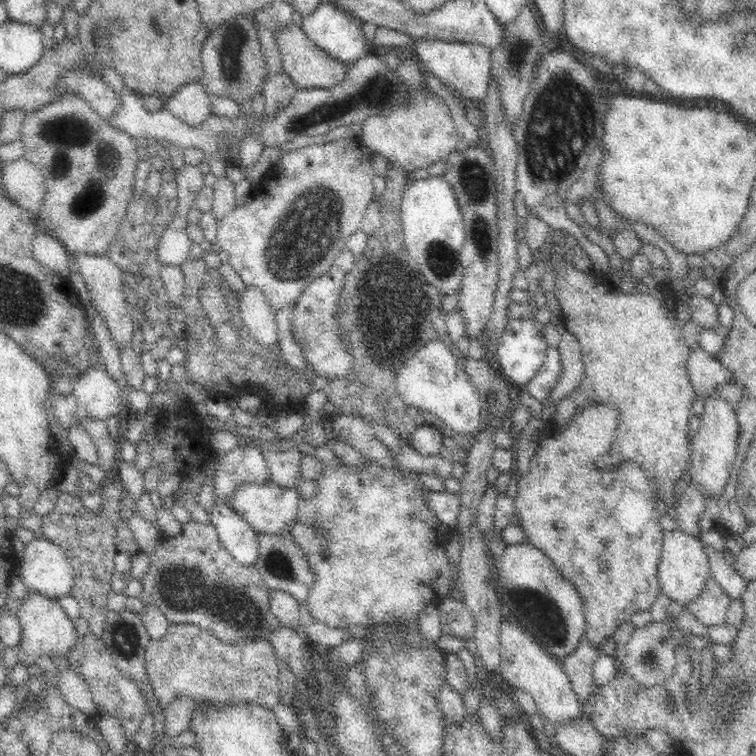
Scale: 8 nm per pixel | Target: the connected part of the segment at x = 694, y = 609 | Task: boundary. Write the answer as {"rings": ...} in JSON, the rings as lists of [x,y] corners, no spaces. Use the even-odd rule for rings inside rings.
{"rings":[[[710,578],[706,592],[689,604],[687,610],[702,626],[712,628],[725,622],[730,603],[724,591]]]}

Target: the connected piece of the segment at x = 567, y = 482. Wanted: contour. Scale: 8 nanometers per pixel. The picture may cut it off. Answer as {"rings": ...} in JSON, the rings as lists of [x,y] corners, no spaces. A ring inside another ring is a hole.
{"rings":[[[592,404],[590,408],[584,408],[576,418],[574,422],[564,428],[564,430],[557,430],[552,437],[540,436],[538,439],[538,447],[536,455],[532,458],[531,472],[528,477],[517,481],[516,494],[514,496],[515,507],[513,510],[513,518],[516,523],[524,530],[529,538],[529,544],[538,547],[544,554],[548,555],[548,558],[552,560],[552,563],[560,569],[560,573],[568,579],[568,581],[574,583],[574,586],[582,599],[584,599],[584,618],[585,618],[585,635],[590,639],[594,647],[600,647],[608,638],[613,638],[616,634],[616,630],[620,626],[631,622],[632,616],[638,614],[638,612],[649,612],[652,608],[652,604],[662,596],[662,589],[660,589],[660,583],[658,583],[658,566],[660,566],[661,550],[664,534],[660,526],[660,516],[656,513],[655,502],[657,497],[650,488],[650,483],[646,475],[642,473],[642,470],[634,463],[626,464],[616,471],[602,471],[597,469],[596,460],[601,456],[604,456],[606,452],[612,448],[612,440],[614,440],[616,428],[618,424],[618,413],[613,406],[602,406],[601,404]]]}

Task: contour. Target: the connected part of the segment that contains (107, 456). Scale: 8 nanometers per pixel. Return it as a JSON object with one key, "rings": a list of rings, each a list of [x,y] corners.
{"rings":[[[84,416],[84,418],[78,419],[78,426],[85,434],[91,436],[98,453],[98,463],[112,476],[117,468],[119,441],[110,436],[103,420]]]}

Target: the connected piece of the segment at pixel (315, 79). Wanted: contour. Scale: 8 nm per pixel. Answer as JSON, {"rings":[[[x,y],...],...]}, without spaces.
{"rings":[[[291,23],[288,28],[282,28],[276,43],[281,50],[283,72],[292,78],[299,90],[332,90],[348,80],[348,64],[318,48],[297,25]]]}

